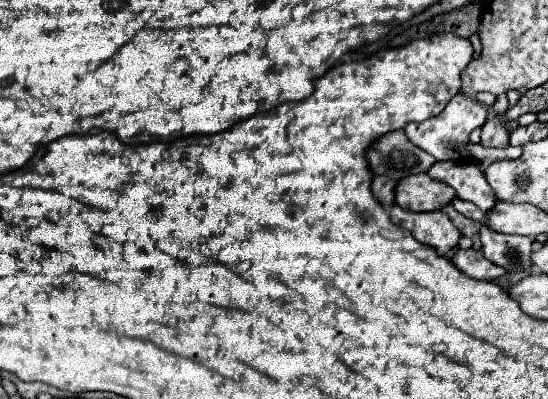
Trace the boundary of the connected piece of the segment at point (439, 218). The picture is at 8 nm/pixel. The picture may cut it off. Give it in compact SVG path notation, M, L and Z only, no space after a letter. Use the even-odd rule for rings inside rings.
M391 206L391 220L401 228L407 228L417 242L433 246L441 256L453 250L461 238L459 228L441 210L437 212L411 212L399 206Z

